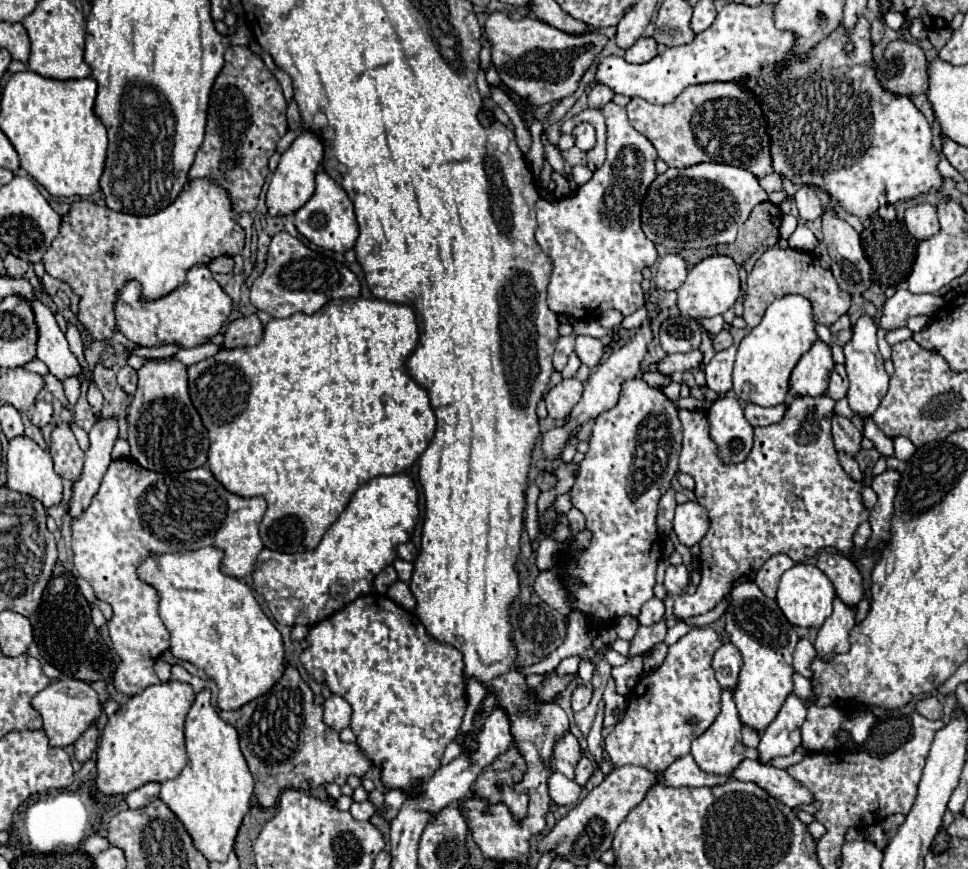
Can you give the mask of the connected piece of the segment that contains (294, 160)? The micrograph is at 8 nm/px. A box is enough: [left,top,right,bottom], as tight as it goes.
[267,130,325,216]

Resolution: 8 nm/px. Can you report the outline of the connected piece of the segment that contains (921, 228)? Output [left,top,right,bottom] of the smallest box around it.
[905,202,939,240]

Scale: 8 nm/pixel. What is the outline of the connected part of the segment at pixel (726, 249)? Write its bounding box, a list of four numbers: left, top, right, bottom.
[681,202,783,270]

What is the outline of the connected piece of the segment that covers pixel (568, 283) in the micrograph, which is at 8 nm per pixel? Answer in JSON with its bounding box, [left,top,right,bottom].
[535,102,657,318]

